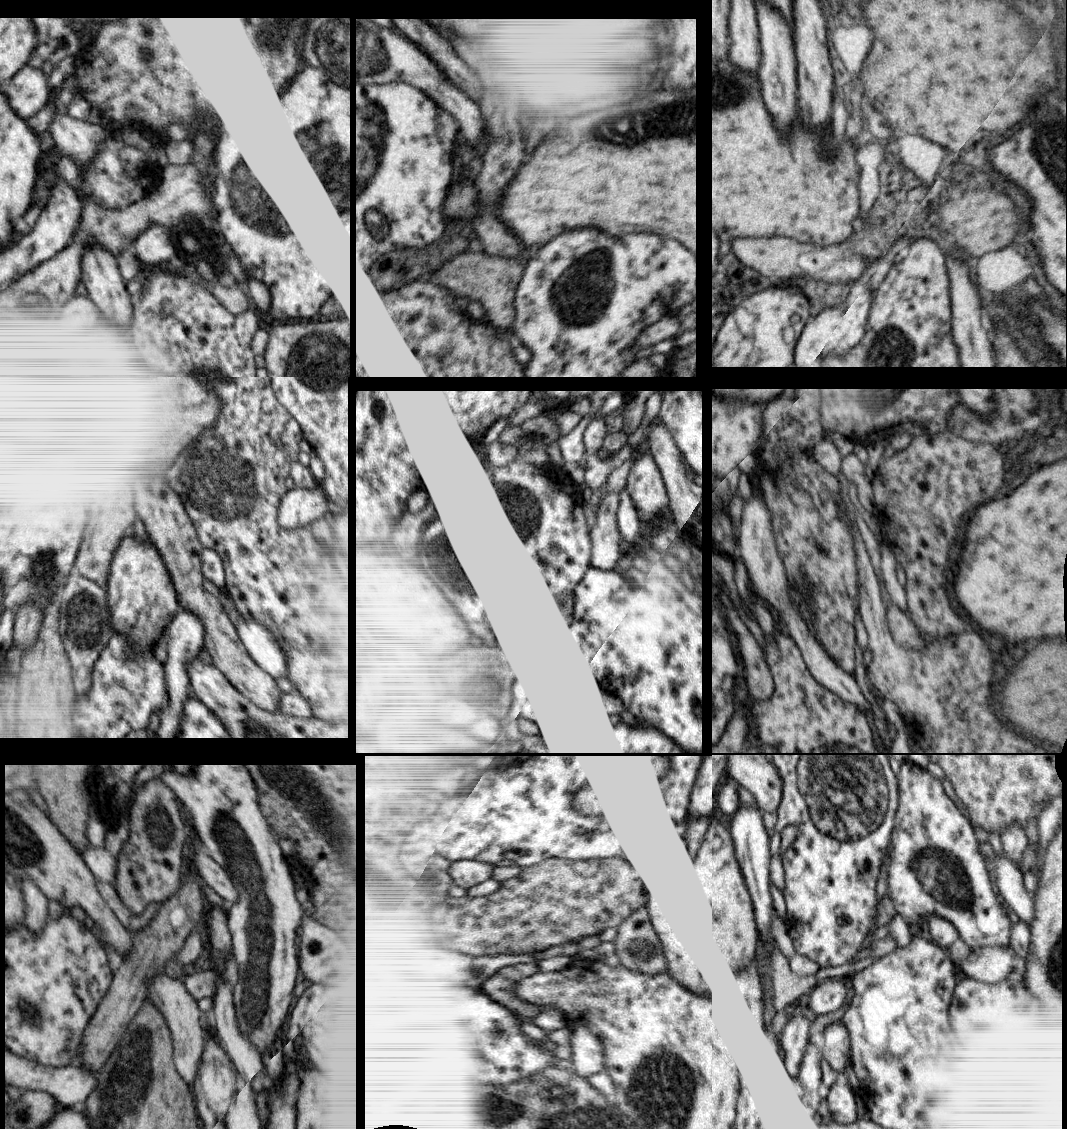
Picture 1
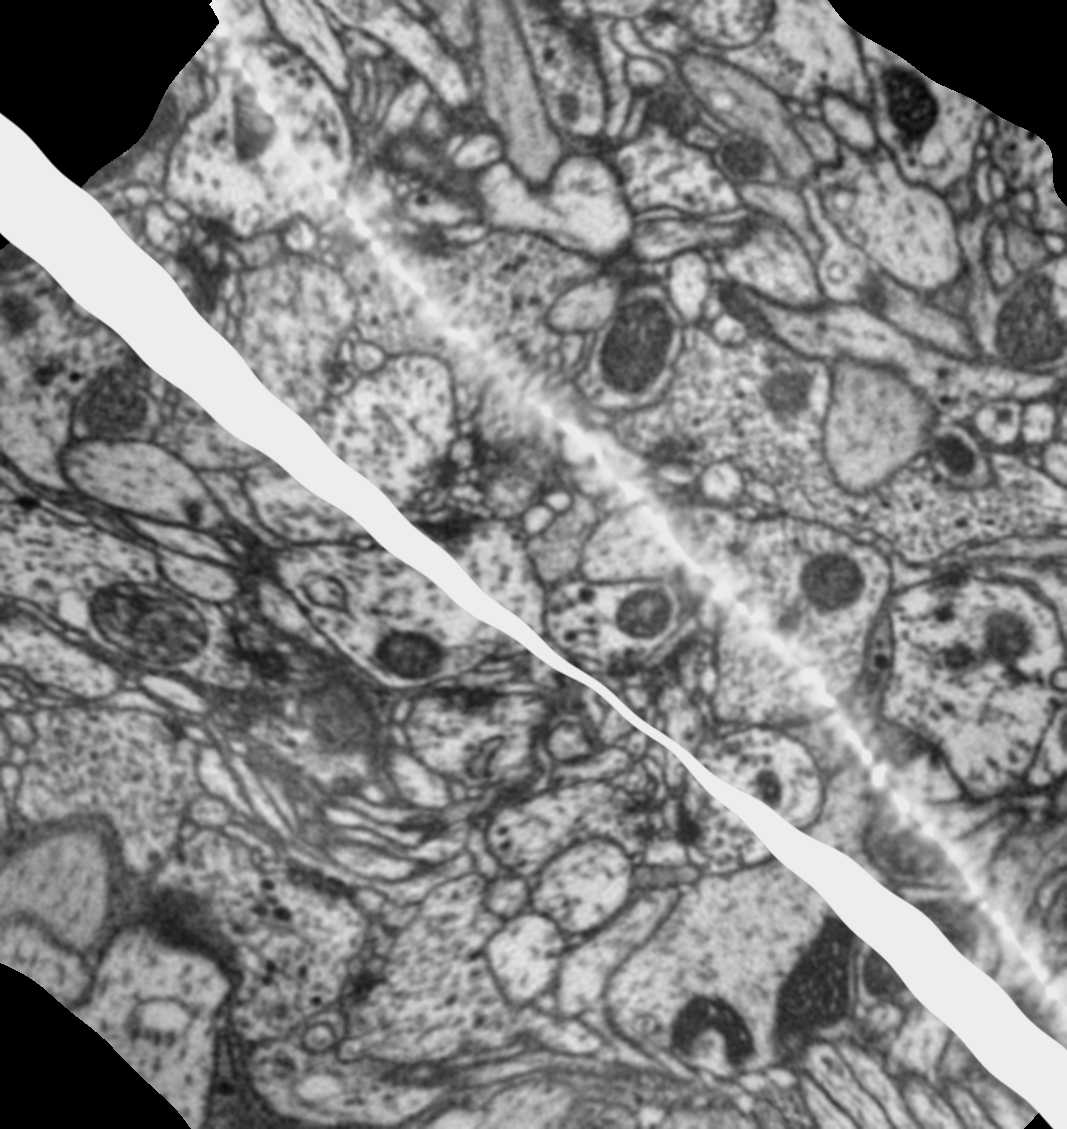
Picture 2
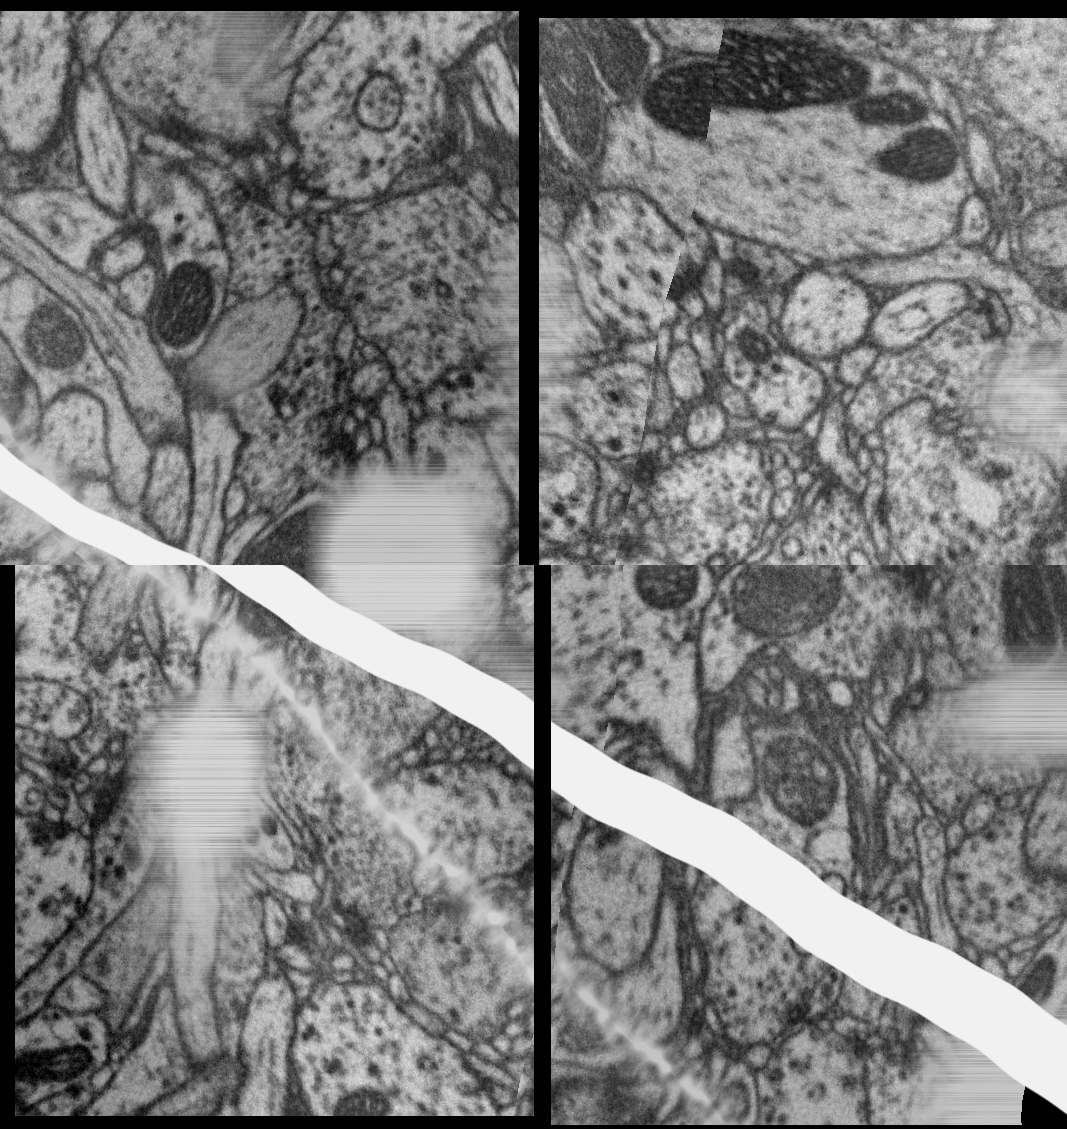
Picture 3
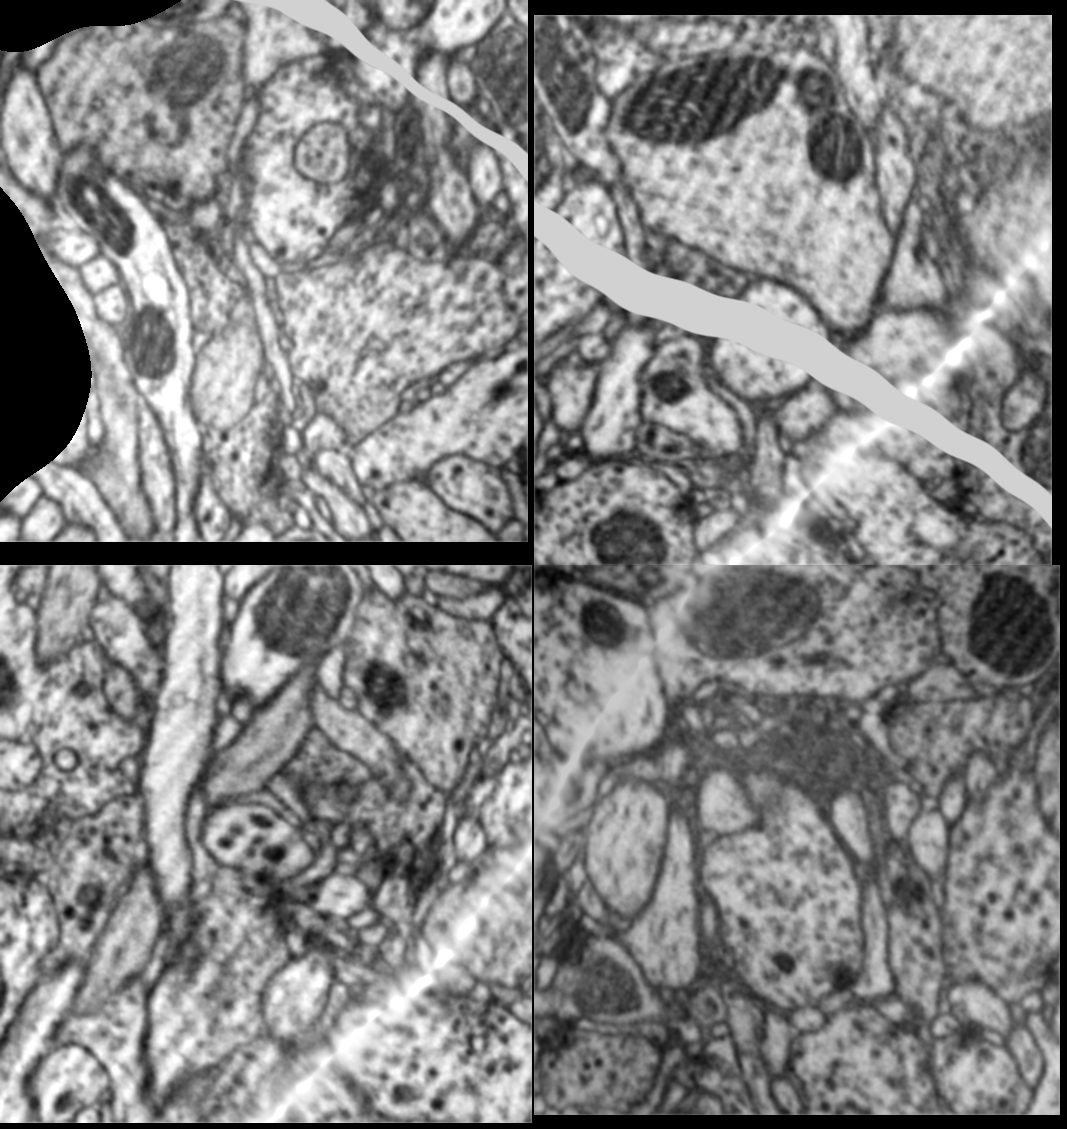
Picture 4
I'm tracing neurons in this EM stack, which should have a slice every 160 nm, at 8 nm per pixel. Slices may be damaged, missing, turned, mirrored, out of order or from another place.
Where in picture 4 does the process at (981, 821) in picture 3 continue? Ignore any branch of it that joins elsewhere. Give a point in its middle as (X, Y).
(981, 772)

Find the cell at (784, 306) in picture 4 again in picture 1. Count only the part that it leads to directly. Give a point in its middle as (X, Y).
(757, 340)

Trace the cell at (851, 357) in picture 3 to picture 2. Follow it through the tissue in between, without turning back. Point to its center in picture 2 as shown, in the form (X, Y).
(505, 895)

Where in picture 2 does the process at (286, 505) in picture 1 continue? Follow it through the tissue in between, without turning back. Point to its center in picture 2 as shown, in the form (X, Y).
(721, 483)

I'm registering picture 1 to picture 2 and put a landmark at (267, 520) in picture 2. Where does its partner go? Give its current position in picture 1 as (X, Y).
(687, 781)

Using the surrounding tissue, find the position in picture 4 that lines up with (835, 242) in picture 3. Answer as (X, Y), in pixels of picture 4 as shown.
(775, 264)

